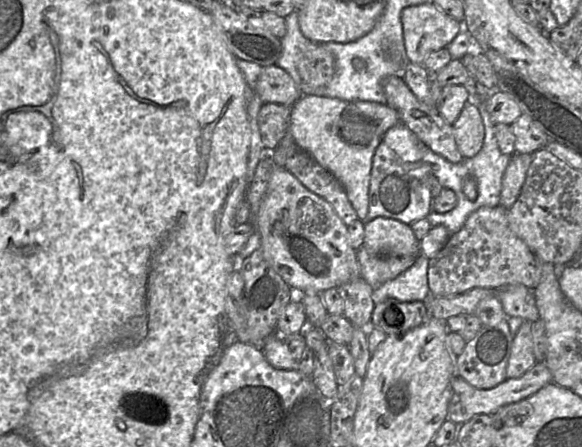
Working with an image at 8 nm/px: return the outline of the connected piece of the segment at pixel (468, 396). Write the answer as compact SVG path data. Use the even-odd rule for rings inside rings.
M536 362L522 376L507 378L491 389L475 388L460 376L454 374L451 379L452 397L448 404L447 419L455 424L463 424L475 415L493 414L502 406L528 398L550 382L553 382L552 374L545 362Z

